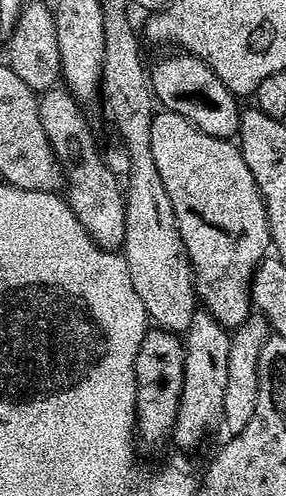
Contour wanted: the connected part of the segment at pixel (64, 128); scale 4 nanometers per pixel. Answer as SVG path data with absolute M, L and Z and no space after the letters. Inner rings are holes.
M65 88L46 90L40 95L37 107L39 120L43 124L43 132L67 175L67 201L71 212L83 224L85 231L95 244L104 250L120 251L125 245L125 196L123 186L117 183L117 174L105 163L101 150L97 147L97 138L81 111L81 106Z

